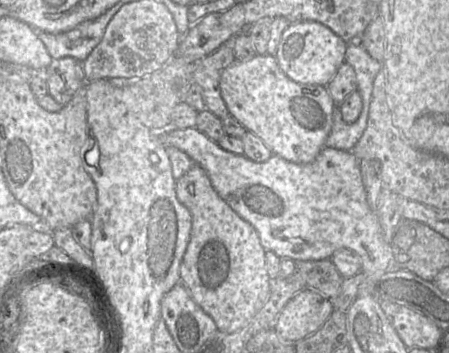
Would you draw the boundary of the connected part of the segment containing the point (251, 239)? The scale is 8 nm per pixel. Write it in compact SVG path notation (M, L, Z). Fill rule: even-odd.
M195 164L176 180L176 196L192 218L190 240L180 267L181 282L195 302L214 320L219 331L236 332L247 326L269 300L270 277L266 268L266 250L255 228L218 195L200 165Z

